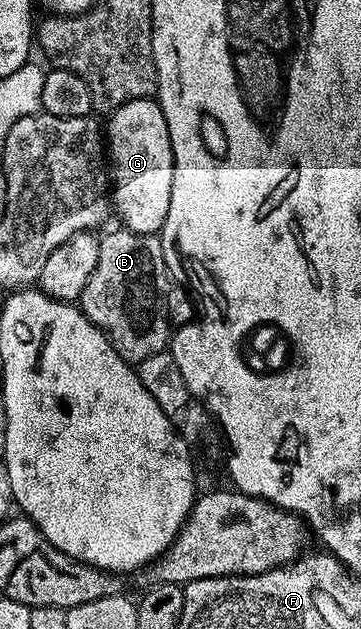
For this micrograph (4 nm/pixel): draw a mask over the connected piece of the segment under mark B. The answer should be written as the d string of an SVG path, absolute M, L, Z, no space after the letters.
M128 230L109 232L100 237L99 262L95 262L95 270L87 286L83 286L83 294L79 307L91 323L111 342L111 346L129 364L141 364L143 358L151 358L151 354L166 351L171 344L171 327L169 328L169 308L165 305L165 291L169 288L169 272L165 269L167 249L161 242L160 235L148 236L135 234Z

